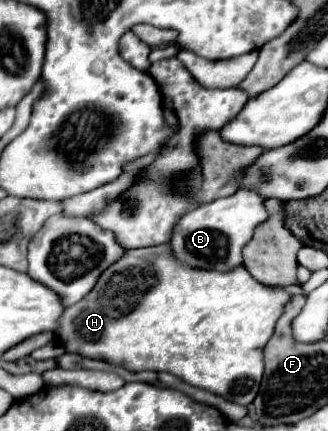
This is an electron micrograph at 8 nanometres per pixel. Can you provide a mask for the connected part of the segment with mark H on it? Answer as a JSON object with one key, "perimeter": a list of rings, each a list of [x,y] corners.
{"perimeter":[[[155,245],[155,247],[145,247],[145,249],[131,249],[117,263],[113,263],[109,269],[105,269],[101,279],[97,281],[97,285],[91,289],[91,293],[85,295],[75,305],[65,309],[65,313],[59,319],[55,335],[57,335],[59,343],[65,347],[67,353],[77,353],[77,355],[97,359],[97,361],[103,361],[103,363],[109,363],[109,365],[121,365],[129,371],[155,371],[155,373],[165,371],[165,373],[171,373],[179,379],[183,379],[185,383],[189,383],[193,387],[211,391],[211,393],[221,395],[221,397],[225,397],[233,403],[239,403],[239,405],[249,405],[255,399],[255,395],[259,391],[261,377],[263,377],[263,347],[269,341],[269,337],[273,335],[275,321],[283,313],[283,305],[287,303],[287,299],[289,299],[287,293],[277,291],[277,289],[269,289],[269,287],[261,285],[259,281],[255,281],[245,267],[239,267],[237,271],[229,271],[229,273],[199,271],[199,269],[185,267],[185,265],[177,263],[175,259],[171,259],[165,245]]]}

